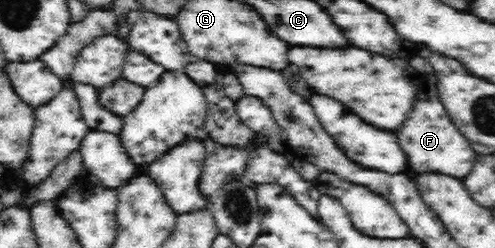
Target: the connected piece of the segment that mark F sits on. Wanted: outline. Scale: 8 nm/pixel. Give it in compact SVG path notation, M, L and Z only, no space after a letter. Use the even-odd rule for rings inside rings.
M426 82L420 89L420 97L416 97L416 109L412 109L412 117L396 129L396 137L400 137L400 145L404 145L404 153L412 169L416 171L436 171L452 177L466 177L476 161L476 153L470 148L469 141L452 125L446 108L439 101L436 85Z

